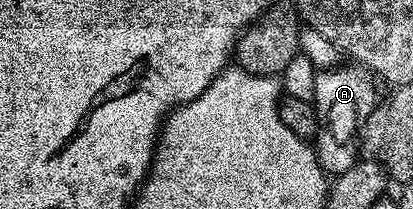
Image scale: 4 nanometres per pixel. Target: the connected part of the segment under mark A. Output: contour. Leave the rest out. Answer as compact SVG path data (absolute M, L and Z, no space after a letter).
M338 66L318 71L315 78L315 98L311 101L317 109L317 138L315 151L321 169L326 174L338 176L359 159L359 137L365 119L379 103L374 77L360 66Z

